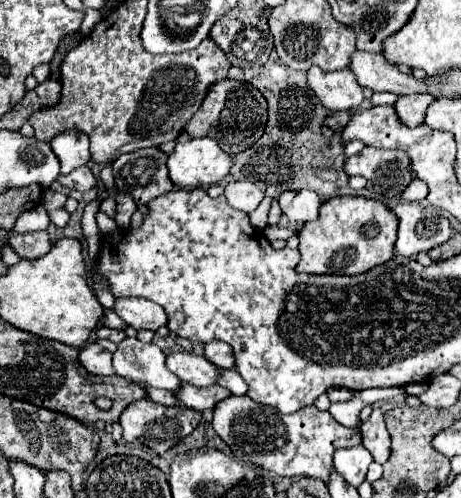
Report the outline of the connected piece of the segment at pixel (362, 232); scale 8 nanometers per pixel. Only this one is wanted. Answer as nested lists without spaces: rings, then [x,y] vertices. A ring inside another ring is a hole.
[[[339,196],[327,200],[319,210],[319,218],[307,222],[297,236],[301,252],[297,272],[357,276],[393,258],[397,216],[379,200],[369,200],[363,196]]]

